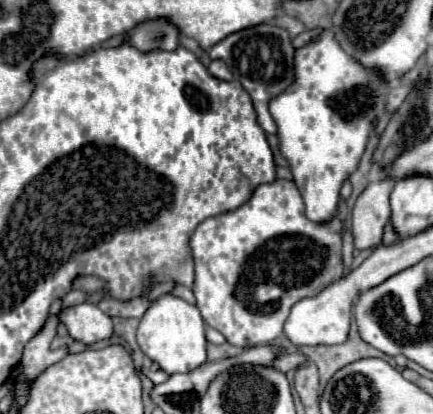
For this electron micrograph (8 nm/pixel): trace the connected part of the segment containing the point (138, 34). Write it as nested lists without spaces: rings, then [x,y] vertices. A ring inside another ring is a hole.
[[[155,19],[149,23],[141,23],[131,31],[131,45],[139,51],[175,51],[179,47],[179,31],[165,19]]]

